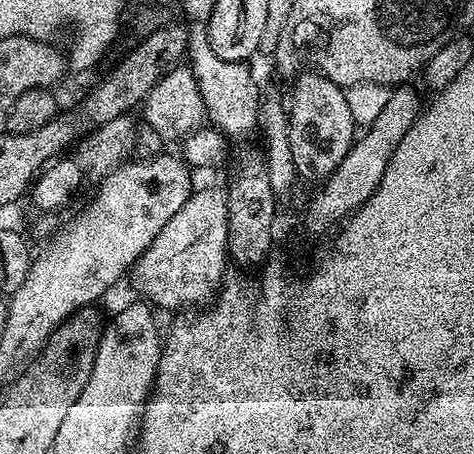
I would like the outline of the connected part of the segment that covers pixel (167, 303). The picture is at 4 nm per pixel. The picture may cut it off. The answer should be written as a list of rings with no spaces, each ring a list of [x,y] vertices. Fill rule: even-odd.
[[[204,188],[193,191],[188,201],[162,226],[160,233],[150,242],[150,246],[136,259],[130,269],[132,288],[145,296],[145,301],[151,302],[157,309],[184,308],[180,310],[196,310],[207,305],[215,292],[221,291],[225,283],[224,267],[230,264],[228,255],[228,198],[223,191],[216,188]]]

